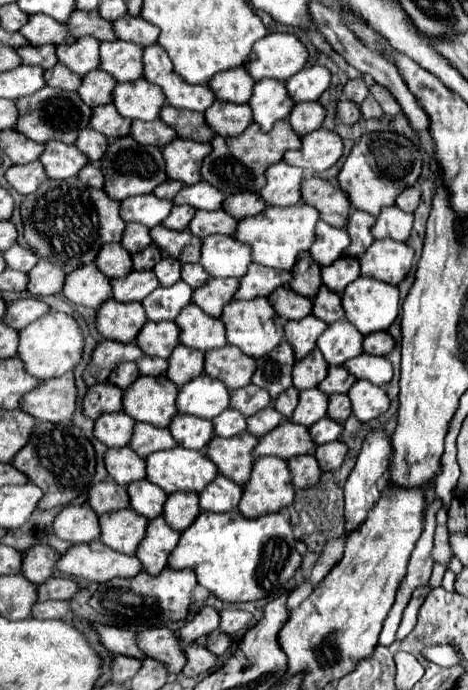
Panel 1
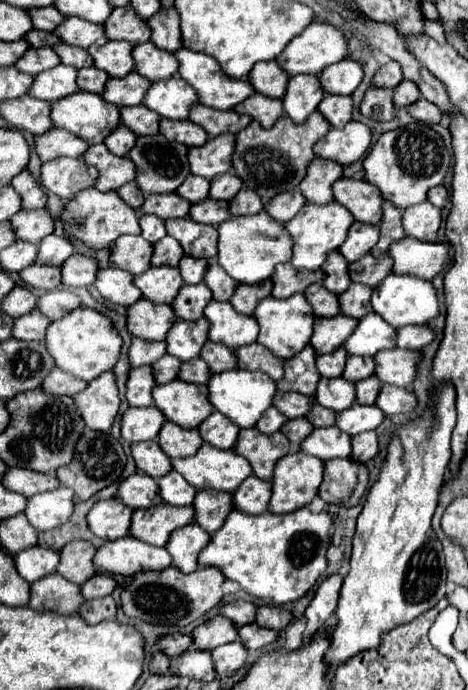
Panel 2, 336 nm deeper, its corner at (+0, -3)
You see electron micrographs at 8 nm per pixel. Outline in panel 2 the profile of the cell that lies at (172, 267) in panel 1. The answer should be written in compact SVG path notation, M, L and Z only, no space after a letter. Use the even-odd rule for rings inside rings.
M183 256L179 262L179 272L185 284L199 284L205 276L205 268L207 268L207 260L199 260L191 256Z

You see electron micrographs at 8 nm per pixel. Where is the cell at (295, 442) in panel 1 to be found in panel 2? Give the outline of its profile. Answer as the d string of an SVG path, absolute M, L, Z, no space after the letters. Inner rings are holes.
M337 426L329 428L315 428L301 444L299 450L303 454L311 454L323 462L333 458L349 458L351 454L351 436L343 434Z

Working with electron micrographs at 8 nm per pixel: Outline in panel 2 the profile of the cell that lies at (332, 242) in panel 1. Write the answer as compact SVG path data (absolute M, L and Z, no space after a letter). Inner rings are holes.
M353 222L351 230L347 234L347 240L339 248L339 252L343 254L343 258L347 258L347 262L355 262L355 260L363 258L377 244L377 240L379 240L377 226Z

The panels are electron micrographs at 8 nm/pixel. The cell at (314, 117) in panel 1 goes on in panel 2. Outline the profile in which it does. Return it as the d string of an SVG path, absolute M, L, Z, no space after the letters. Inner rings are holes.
M327 96L319 104L317 112L323 114L333 128L343 128L351 120L351 108L353 102L349 96Z

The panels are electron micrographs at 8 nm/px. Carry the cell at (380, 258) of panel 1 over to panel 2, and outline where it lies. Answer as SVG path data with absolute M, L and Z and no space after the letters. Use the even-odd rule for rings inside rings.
M405 236L389 246L389 256L393 258L393 272L403 276L417 276L433 280L439 272L449 266L449 250L439 242L421 242L417 238Z

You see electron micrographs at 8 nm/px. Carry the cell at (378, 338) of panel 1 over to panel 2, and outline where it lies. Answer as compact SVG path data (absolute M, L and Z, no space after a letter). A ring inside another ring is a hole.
M403 326L397 330L397 348L421 350L433 340L433 332L429 326Z

